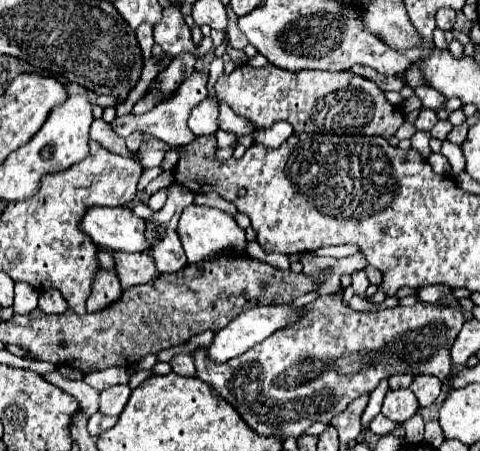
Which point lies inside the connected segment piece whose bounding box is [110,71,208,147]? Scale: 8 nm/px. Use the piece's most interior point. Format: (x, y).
(168, 121)

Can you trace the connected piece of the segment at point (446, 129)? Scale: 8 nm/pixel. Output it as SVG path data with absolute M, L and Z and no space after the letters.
M446 119L446 121L438 121L430 133L432 133L432 137L438 137L440 141L444 141L450 131L452 131L452 123Z

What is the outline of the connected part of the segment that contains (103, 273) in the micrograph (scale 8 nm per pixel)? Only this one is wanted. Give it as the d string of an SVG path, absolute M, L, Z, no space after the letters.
M102 269L96 271L94 275L94 283L92 283L92 293L86 301L88 311L100 311L102 307L108 307L110 303L114 303L114 299L118 299L118 295L122 295L122 287L118 283L118 275L114 275L112 269Z

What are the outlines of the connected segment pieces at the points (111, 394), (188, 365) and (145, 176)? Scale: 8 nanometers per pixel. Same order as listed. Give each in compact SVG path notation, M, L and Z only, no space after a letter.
M112 385L104 391L100 391L100 409L98 411L104 417L120 417L130 395L132 395L132 389L128 385Z
M176 355L170 361L174 373L184 375L184 377L194 377L196 375L196 365L194 365L194 357L192 355Z
M160 167L148 168L144 169L142 175L139 179L137 190L142 192L145 190L146 186L152 179L155 179L162 173L162 169Z

